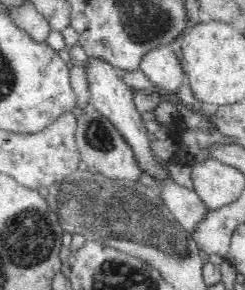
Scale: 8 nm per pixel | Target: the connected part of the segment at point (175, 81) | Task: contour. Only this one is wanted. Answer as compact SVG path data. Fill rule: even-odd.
M170 45L150 50L141 57L140 69L155 86L175 93L187 80L183 63Z

